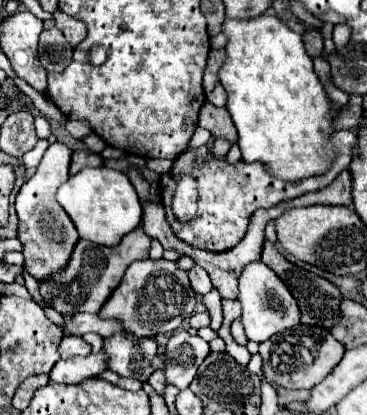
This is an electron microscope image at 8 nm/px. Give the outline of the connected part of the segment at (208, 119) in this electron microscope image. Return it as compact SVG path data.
M205 102L201 112L199 112L199 126L207 128L213 138L227 138L229 142L233 142L237 138L237 130L235 124L231 122L231 114L227 114L227 108L217 108L211 106L211 102Z

